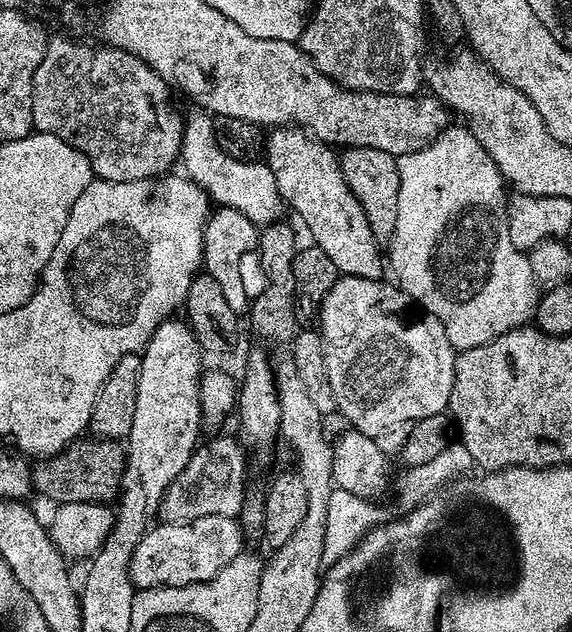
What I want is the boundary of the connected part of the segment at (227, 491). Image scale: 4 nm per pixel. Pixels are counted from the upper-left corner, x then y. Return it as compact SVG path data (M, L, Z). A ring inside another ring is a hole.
M239 438L212 439L201 442L192 452L190 461L174 481L160 502L159 518L165 523L192 522L200 517L239 516L248 483L248 459Z

